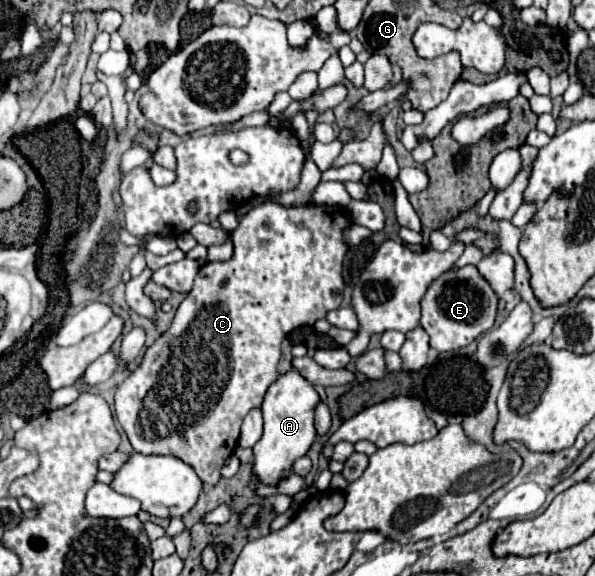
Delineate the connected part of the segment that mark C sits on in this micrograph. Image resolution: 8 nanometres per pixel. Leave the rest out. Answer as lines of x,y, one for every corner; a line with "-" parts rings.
260,204
256,208
252,208
242,220
238,230
232,232
232,244
234,244
234,256
228,262
208,262
198,270
198,276
194,280
194,288
192,292
182,300
182,304
178,306
176,318
172,322
172,326
152,344
148,346
144,358
136,364
136,368
124,378
124,382
118,386
116,392
116,412
118,412
118,422
122,426
122,430
126,432
132,448
140,454
170,454
180,458
182,462
186,462
188,466
194,468
194,472
200,476
202,482
206,484
218,484
220,480
220,470
226,462
226,458
234,452
238,436
240,436
240,424
244,420
244,416
248,414
248,410
262,406
264,402
264,394
270,388
270,384
276,382
278,372
278,360
280,360
280,342
286,338
288,332
300,328
300,326
312,326
316,320
324,318
326,312
334,310
340,306
342,302
342,292
344,292
344,280
342,280
342,260
344,254
348,252
348,246
342,240
344,230
352,224
350,214
346,208
338,208
338,206
304,206
304,208
284,208
280,204

